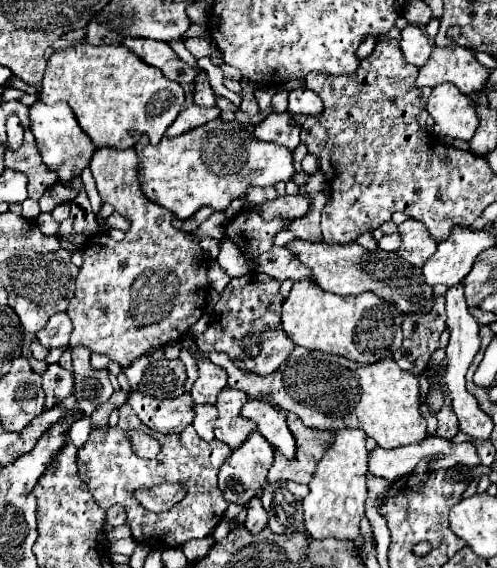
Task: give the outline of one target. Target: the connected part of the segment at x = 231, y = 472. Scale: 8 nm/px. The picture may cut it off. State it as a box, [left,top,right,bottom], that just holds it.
[219,431,273,505]

